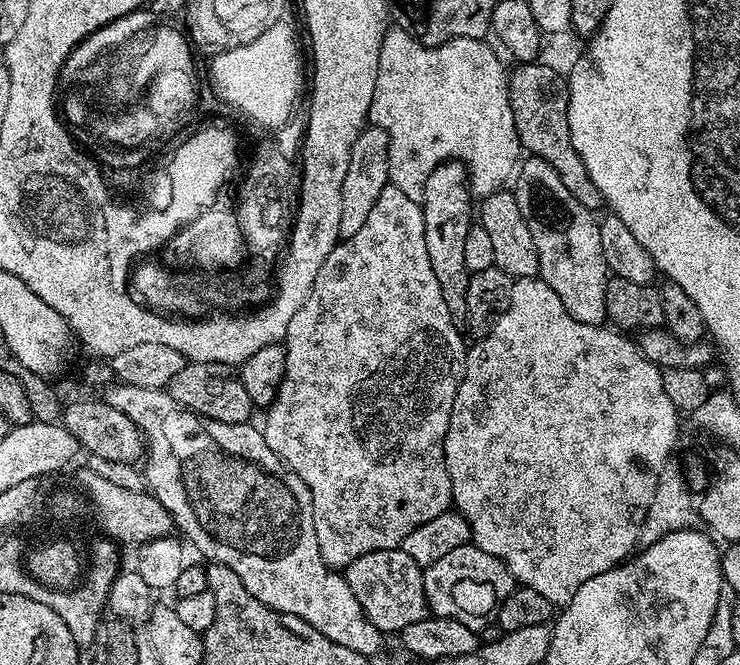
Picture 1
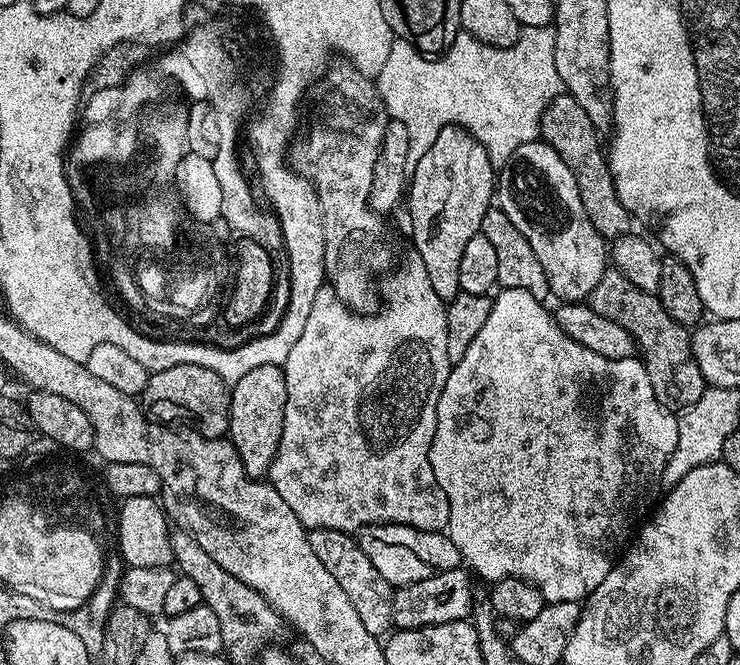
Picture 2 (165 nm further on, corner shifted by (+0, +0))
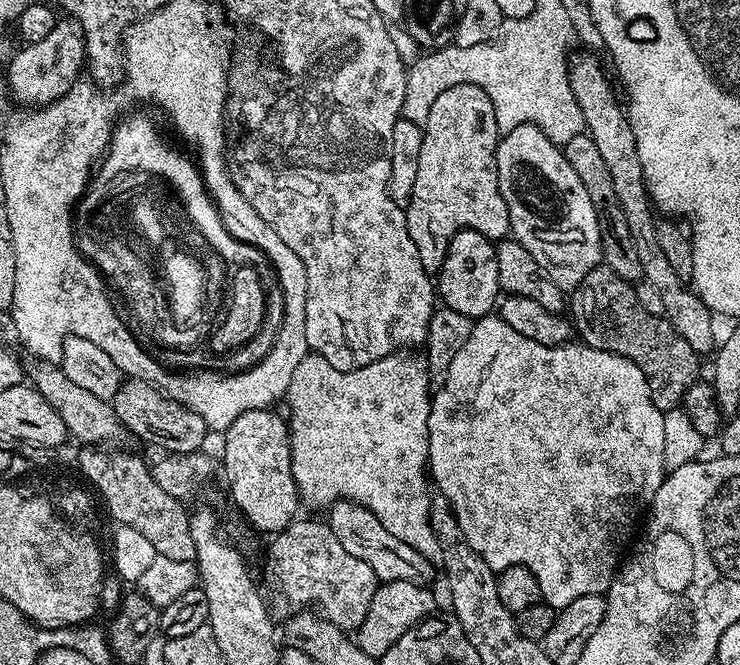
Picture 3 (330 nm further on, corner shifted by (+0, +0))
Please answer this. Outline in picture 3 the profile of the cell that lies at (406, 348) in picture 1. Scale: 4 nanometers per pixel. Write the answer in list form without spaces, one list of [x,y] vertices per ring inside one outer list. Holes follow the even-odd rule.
[[[397,350],[391,356],[383,356],[381,360],[375,360],[369,364],[362,364],[355,368],[348,369],[347,372],[338,370],[330,362],[326,362],[320,356],[309,354],[298,362],[298,368],[290,377],[286,405],[292,411],[292,416],[287,417],[288,430],[292,442],[292,481],[296,484],[296,495],[299,503],[308,508],[331,509],[332,505],[341,501],[349,500],[352,504],[360,504],[370,514],[374,514],[398,538],[398,542],[406,542],[406,546],[414,546],[422,555],[430,561],[437,559],[441,551],[440,540],[436,536],[436,531],[432,525],[432,501],[433,493],[428,493],[430,489],[430,473],[428,470],[428,423],[432,413],[432,397],[430,391],[430,381],[428,378],[428,361],[423,355],[415,356],[412,350]]]

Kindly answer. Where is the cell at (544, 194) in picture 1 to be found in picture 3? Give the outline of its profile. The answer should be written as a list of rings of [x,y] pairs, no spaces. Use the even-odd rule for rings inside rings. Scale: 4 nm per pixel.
[[[533,124],[518,126],[501,137],[500,144],[496,147],[496,165],[498,166],[498,186],[502,190],[502,198],[506,198],[506,210],[510,214],[511,235],[519,244],[526,246],[526,250],[530,250],[530,254],[534,254],[534,258],[538,262],[540,269],[542,269],[561,290],[576,288],[578,282],[582,282],[582,278],[586,278],[586,274],[590,274],[590,270],[594,270],[602,260],[602,249],[600,246],[602,221],[600,213],[597,212],[594,206],[594,202],[590,202],[590,194],[586,194],[586,186],[582,186],[582,178],[578,178],[578,174],[574,174],[574,166],[570,166],[570,162],[566,162],[563,151],[561,151],[544,131]]]

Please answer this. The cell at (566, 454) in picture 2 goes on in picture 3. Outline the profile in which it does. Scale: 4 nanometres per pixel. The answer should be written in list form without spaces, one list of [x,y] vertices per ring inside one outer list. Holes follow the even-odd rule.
[[[489,314],[477,319],[472,325],[470,338],[466,346],[458,350],[454,362],[443,384],[435,389],[432,397],[432,413],[428,423],[428,470],[433,485],[440,487],[439,495],[447,500],[448,507],[458,522],[464,543],[470,545],[495,573],[500,573],[510,566],[524,566],[538,578],[538,590],[543,603],[553,610],[570,606],[578,598],[598,596],[607,593],[608,587],[618,571],[622,555],[620,551],[636,524],[636,519],[649,511],[658,486],[662,486],[666,475],[662,445],[666,442],[664,413],[654,406],[650,398],[650,386],[646,386],[646,377],[634,362],[622,358],[613,352],[603,352],[589,348],[583,342],[566,344],[543,344],[534,342],[506,326],[499,315]]]

